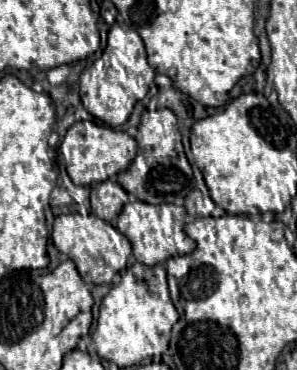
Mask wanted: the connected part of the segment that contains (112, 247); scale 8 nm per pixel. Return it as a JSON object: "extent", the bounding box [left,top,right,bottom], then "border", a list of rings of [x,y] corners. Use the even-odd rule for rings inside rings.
{"extent":[51,213,131,283],"border":[[[69,213],[69,215],[59,215],[55,217],[53,223],[53,233],[51,239],[55,247],[69,255],[85,283],[111,283],[115,273],[119,273],[131,255],[131,243],[129,239],[119,233],[113,225],[107,221],[99,219],[97,215],[79,215],[79,213]]]}

